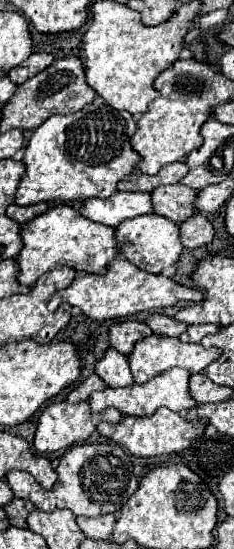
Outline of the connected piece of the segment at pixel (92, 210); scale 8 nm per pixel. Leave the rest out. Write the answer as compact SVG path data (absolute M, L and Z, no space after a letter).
M115 193L109 199L85 199L79 213L89 221L115 227L125 219L151 213L151 193Z

